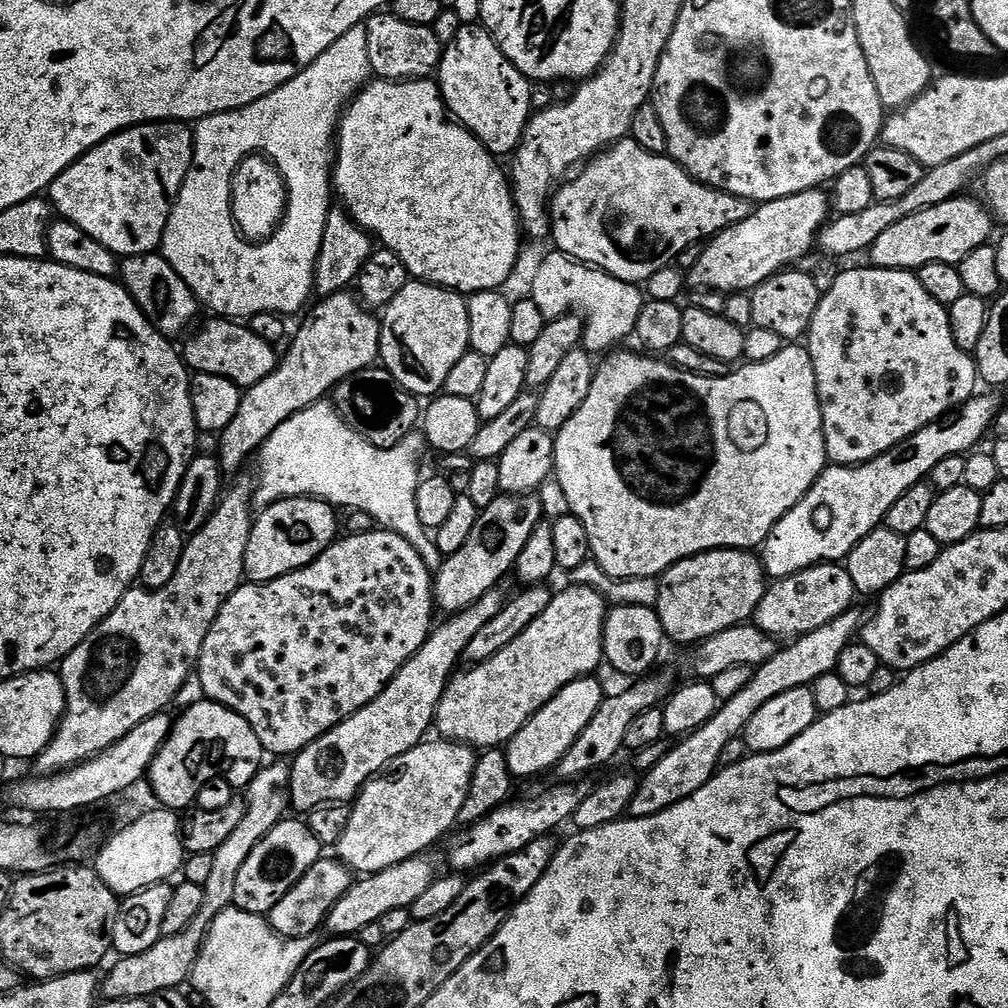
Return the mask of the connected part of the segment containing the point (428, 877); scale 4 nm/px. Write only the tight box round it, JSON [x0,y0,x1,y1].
[326,854,438,938]

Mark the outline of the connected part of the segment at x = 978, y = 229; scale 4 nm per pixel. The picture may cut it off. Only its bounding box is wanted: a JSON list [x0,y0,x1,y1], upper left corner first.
[868,194,994,271]

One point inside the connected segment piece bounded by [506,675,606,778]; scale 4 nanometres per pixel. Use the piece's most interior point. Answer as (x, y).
(553, 729)

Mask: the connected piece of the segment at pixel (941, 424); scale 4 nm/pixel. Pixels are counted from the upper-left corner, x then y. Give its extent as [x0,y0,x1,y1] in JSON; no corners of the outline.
[758,394,1002,580]

